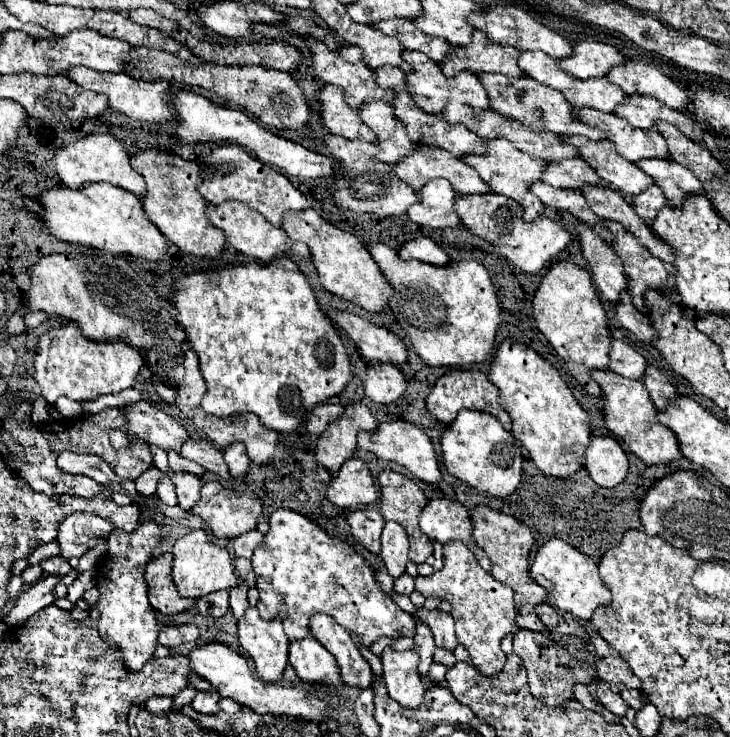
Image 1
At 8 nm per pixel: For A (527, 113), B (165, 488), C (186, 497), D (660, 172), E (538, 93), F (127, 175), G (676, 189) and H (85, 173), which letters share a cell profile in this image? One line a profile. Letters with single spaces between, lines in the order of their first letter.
A E
B
C
D G
F H

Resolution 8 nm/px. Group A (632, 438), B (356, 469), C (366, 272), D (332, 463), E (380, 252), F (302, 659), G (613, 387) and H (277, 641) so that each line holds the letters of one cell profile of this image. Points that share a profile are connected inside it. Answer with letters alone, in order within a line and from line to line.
A G
B
C
D
E
F
H

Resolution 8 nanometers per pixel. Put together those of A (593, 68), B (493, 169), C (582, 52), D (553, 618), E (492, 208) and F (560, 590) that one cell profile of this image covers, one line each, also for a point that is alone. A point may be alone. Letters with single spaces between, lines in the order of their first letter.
A C
B
D
E
F

